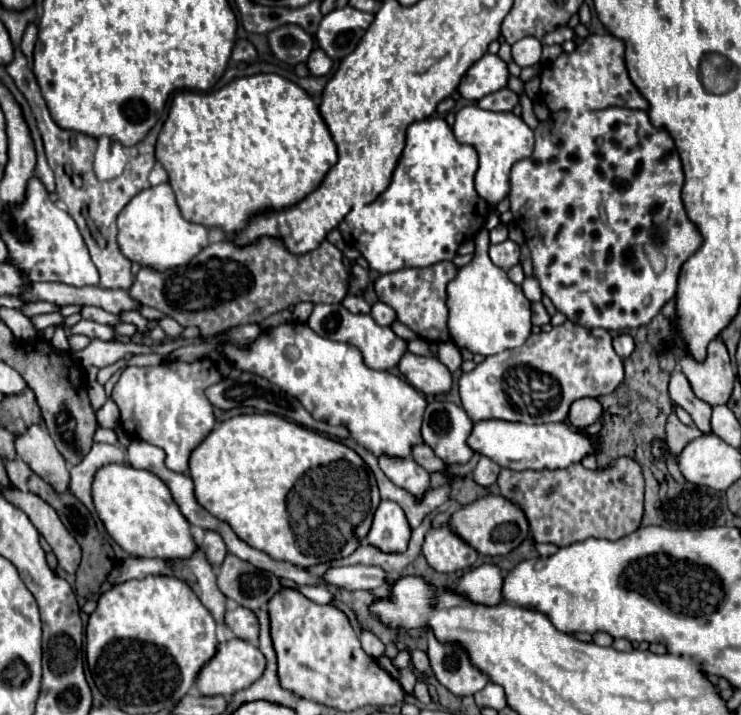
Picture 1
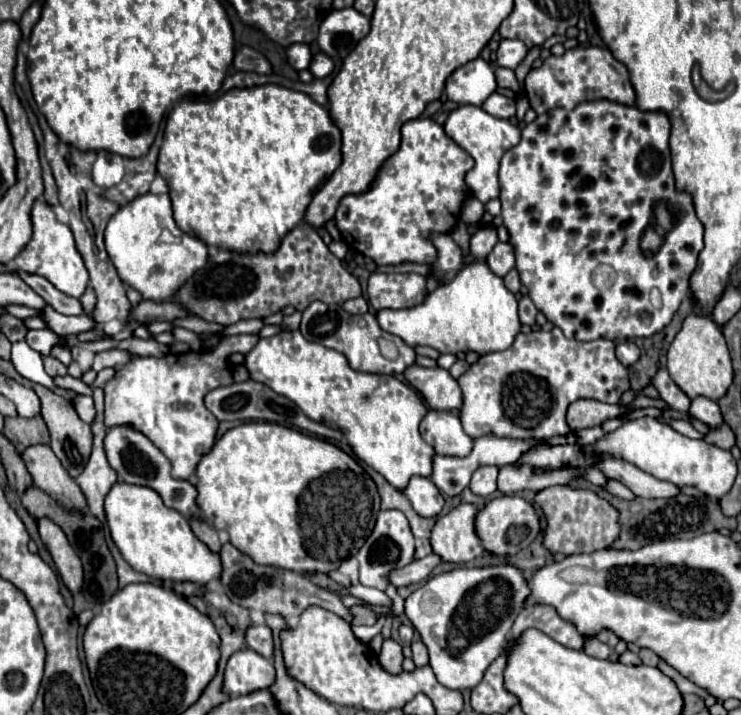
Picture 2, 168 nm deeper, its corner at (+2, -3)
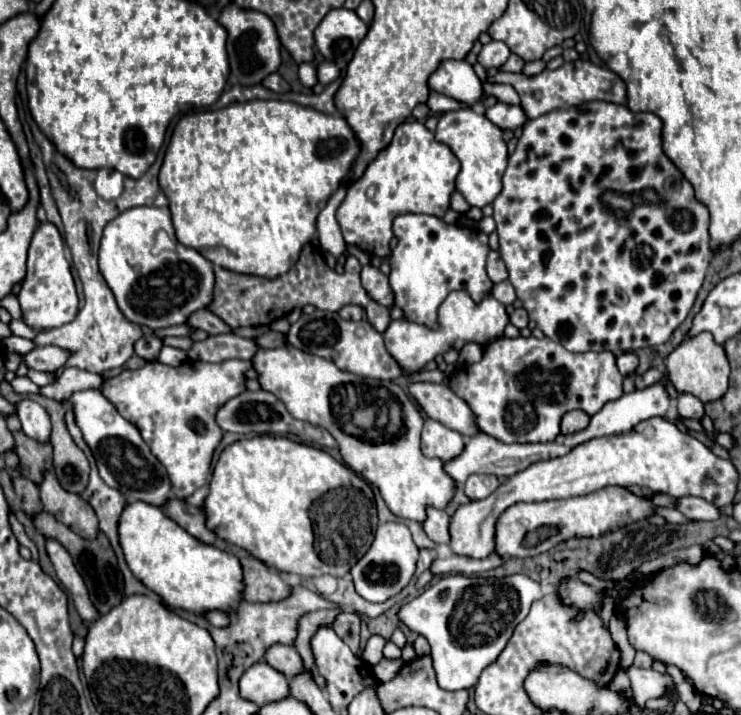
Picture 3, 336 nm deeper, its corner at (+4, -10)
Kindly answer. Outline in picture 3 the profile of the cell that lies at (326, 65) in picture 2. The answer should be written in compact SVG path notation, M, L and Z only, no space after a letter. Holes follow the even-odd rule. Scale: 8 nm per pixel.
M324 60L322 64L318 64L318 82L320 82L320 84L328 86L328 84L334 82L338 76L340 76L340 70L338 70L338 66L336 66L334 62Z

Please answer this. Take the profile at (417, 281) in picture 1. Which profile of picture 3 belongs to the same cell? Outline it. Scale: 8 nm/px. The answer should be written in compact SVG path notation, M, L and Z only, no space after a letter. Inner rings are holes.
M364 266L362 268L362 286L376 302L380 302L386 308L392 308L394 296L392 296L392 290L388 286L388 278L376 266Z

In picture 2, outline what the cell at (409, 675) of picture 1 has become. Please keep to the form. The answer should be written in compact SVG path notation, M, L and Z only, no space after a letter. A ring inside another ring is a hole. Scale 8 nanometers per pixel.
M386 639L386 641L384 641L378 659L380 659L382 667L384 667L388 673L392 673L392 675L400 675L400 673L404 671L404 669L402 669L402 661L404 661L404 657L402 657L402 647L400 647L400 643L396 643L396 641L392 641L392 639Z

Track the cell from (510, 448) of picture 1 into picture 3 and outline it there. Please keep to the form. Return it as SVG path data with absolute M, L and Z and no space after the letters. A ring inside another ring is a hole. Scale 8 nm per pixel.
M688 496L688 498L678 498L676 508L688 516L690 520L718 520L722 516L720 508L706 502L704 498L696 498L696 496Z

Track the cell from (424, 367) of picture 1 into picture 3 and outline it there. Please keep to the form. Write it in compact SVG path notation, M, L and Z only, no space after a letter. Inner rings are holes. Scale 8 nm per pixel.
M416 382L410 384L410 394L428 418L442 422L450 430L456 430L462 436L474 436L480 432L470 406L462 398L458 398L446 384Z

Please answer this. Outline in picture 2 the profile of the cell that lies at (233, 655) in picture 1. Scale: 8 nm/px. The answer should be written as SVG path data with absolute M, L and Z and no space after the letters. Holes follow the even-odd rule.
M252 649L236 651L224 669L222 691L226 695L248 695L258 689L268 689L274 683L274 665Z

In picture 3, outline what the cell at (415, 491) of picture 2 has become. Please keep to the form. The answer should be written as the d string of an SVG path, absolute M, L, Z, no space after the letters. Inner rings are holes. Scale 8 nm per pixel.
M428 508L428 518L422 526L424 526L430 540L434 540L436 544L448 544L450 542L448 524L450 524L450 516L444 510Z

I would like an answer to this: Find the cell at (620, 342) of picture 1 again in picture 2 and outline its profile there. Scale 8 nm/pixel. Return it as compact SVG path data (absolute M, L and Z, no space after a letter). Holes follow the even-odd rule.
M620 341L618 345L616 345L616 357L618 357L618 361L622 363L622 365L632 365L638 357L640 357L640 349L636 347L636 343L632 343L632 341Z

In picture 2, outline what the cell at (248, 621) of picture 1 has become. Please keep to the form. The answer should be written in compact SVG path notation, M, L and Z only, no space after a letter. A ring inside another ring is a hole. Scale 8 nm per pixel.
M250 625L250 631L246 631L246 645L266 659L272 659L272 631L266 625Z

